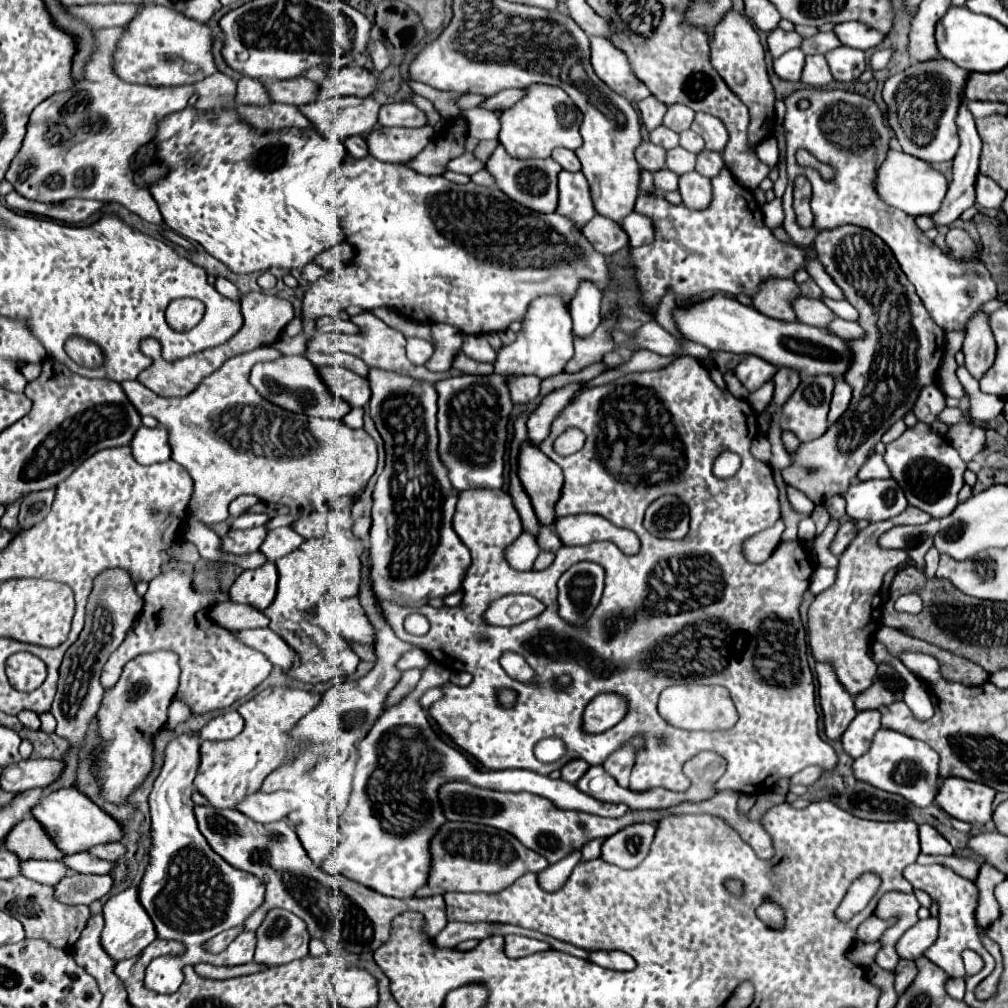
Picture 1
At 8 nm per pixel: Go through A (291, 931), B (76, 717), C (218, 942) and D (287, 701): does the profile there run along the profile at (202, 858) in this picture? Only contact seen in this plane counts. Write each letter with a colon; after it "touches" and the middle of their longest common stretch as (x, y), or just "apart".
A: touches (255, 946)
B: apart
C: touches (211, 938)
D: touches (198, 764)

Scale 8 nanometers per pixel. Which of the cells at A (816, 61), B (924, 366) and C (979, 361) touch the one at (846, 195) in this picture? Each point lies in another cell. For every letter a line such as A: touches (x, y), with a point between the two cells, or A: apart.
A: touches (815, 87)
B: touches (894, 258)
C: touches (971, 317)

